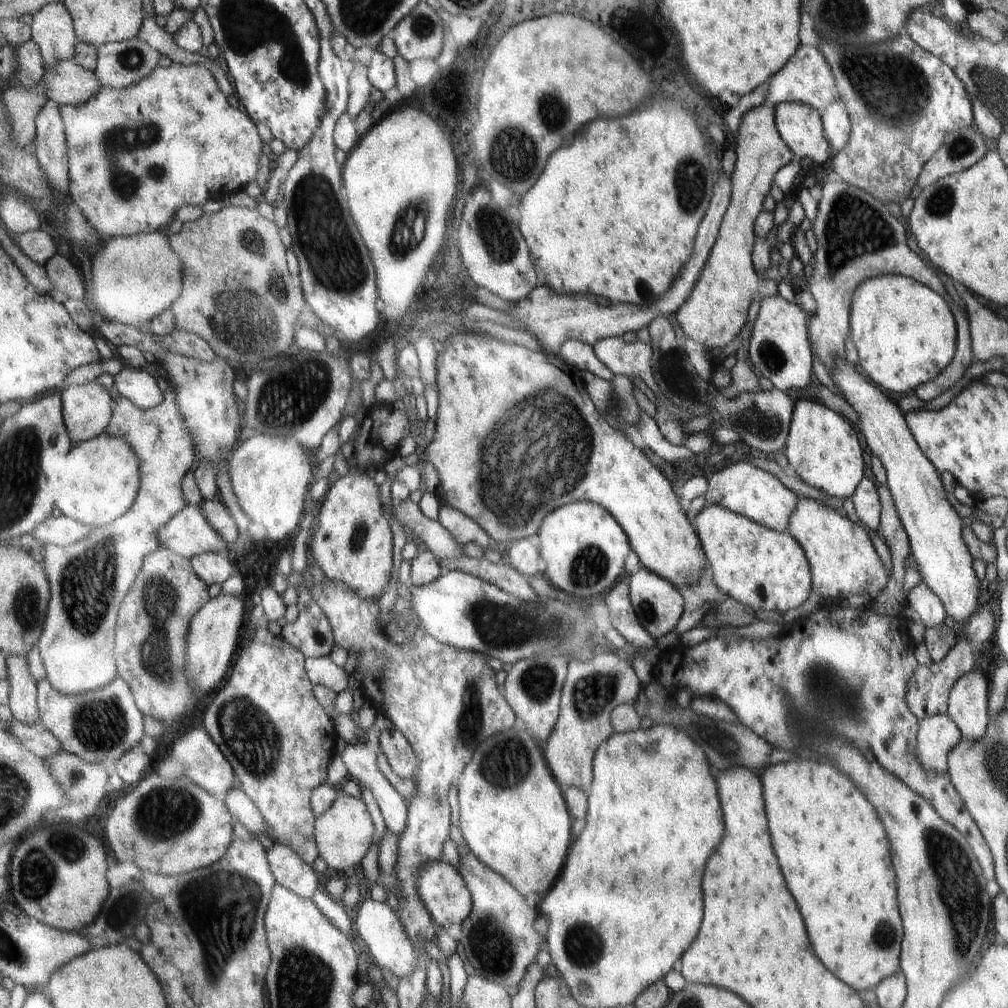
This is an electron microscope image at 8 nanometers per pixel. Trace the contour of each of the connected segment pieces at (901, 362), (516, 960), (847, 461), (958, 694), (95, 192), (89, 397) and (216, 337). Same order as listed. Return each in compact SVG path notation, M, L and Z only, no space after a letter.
M904 275L864 280L851 302L850 328L861 372L879 388L906 394L934 380L952 362L957 326L945 298Z
M466 842L460 844L459 851L461 860L457 867L473 891L475 906L472 916L462 925L460 941L465 948L466 958L476 975L506 988L518 988L524 982L530 965L538 964L538 954L544 952L542 943L546 941L534 926L542 912L538 907L530 906L526 896L509 879L482 862Z
M806 399L797 400L793 406L789 432L784 456L788 458L791 473L796 474L798 478L801 478L810 486L821 490L830 497L836 497L848 502L856 488L858 488L858 484L864 478L862 449L858 442L857 433L852 428L850 421L837 412L830 410L822 403Z
M977 668L962 674L950 689L947 714L958 726L962 738L982 742L988 728L988 683Z
M174 62L172 66L167 67L160 65L150 78L146 78L140 84L125 89L104 87L86 104L62 105L62 114L68 130L71 196L104 238L113 239L120 236L136 236L142 232L166 231L177 219L176 214L184 206L202 206L214 198L223 198L235 191L243 190L248 184L259 180L260 158L266 146L259 125L250 118L243 107L234 108L228 102L228 96L222 90L221 83L217 81L217 75L210 66L187 65L179 62Z
M102 384L67 386L60 391L70 438L81 443L101 437L110 428L116 402Z
M229 205L217 213L205 214L200 220L183 225L182 230L184 236L182 232L172 236L174 250L182 256L186 266L185 290L182 298L172 306L178 318L177 330L202 336L220 357L232 362L265 367L273 363L272 358L279 358L278 354L290 355L293 352L292 344L296 344L294 340L297 339L294 338L294 326L300 320L302 304L308 304L308 301L304 300L303 286L296 284L290 272L286 256L288 248L282 242L276 222L262 216L257 208Z

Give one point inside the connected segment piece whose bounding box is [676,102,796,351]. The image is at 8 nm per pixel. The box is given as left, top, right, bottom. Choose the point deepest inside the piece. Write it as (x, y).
(723, 299)

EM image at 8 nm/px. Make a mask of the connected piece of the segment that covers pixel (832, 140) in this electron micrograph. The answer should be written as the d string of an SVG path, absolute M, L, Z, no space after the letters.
M836 100L821 113L821 119L827 141L833 152L844 150L850 140L851 124L842 101Z

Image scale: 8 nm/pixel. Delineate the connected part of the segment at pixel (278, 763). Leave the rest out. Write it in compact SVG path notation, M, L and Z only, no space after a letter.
M257 604L251 612L251 622L249 624L249 633L246 637L246 644L241 649L239 657L236 659L236 666L234 666L234 672L232 672L232 678L228 684L224 684L226 688L220 690L220 694L216 696L216 700L213 700L212 704L205 712L203 722L205 728L209 731L210 736L213 736L214 740L221 746L221 749L225 751L226 756L233 762L234 768L237 771L238 778L243 783L242 788L246 791L246 794L258 804L258 808L262 810L268 826L270 826L270 834L272 838L276 838L278 842L282 842L283 845L290 844L297 854L300 854L308 864L313 865L318 856L321 856L319 850L319 844L317 838L317 814L314 812L313 796L314 790L319 786L322 786L329 780L329 770L334 760L334 752L336 752L336 738L340 734L336 734L336 728L334 728L334 722L330 718L330 714L326 710L325 706L322 706L318 695L316 694L317 686L313 679L310 678L309 671L306 668L307 656L297 646L289 641L283 634L278 635L268 630L270 628L270 620L268 620L268 614L263 604Z

